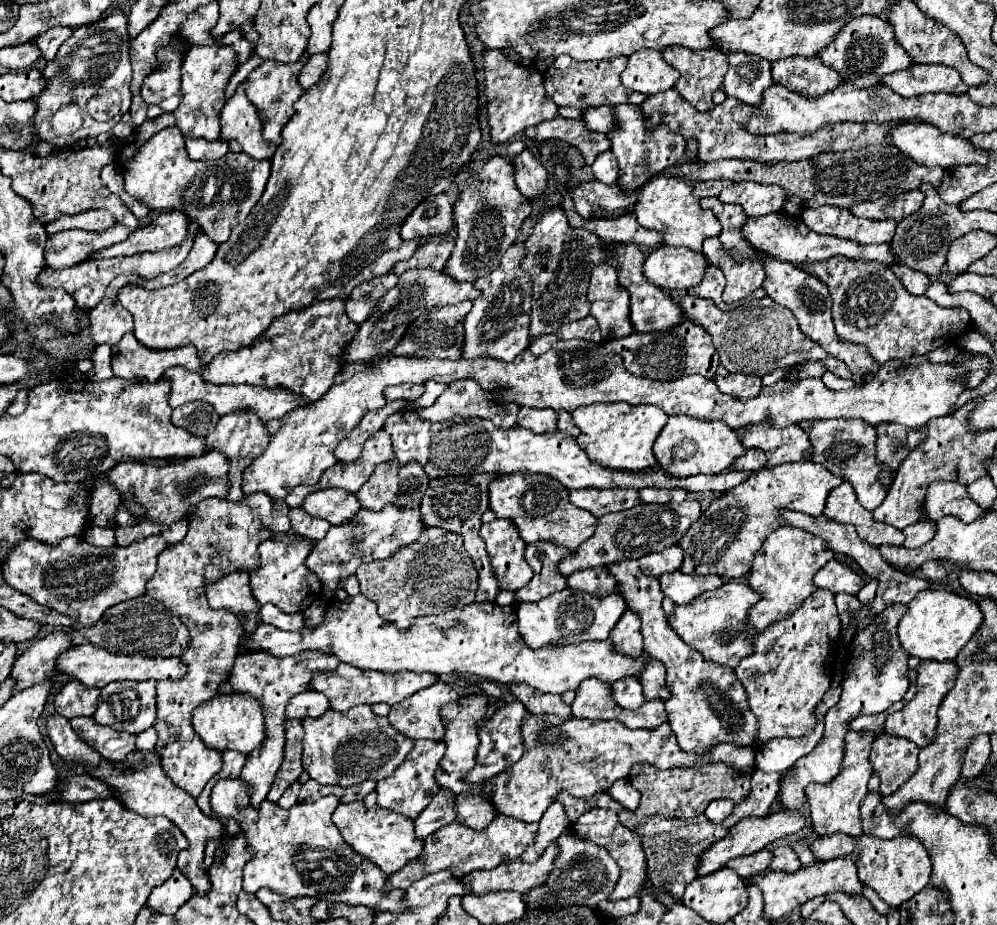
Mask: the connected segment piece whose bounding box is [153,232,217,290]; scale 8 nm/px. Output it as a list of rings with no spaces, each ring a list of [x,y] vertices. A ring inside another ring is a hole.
[[[201,232],[195,240],[195,246],[193,250],[189,252],[189,256],[185,258],[185,262],[181,264],[181,268],[175,268],[173,272],[169,274],[161,274],[153,280],[153,290],[157,288],[163,288],[163,286],[171,286],[183,278],[187,278],[189,274],[193,274],[195,270],[201,270],[205,268],[213,256],[217,252],[217,244],[213,244],[213,240],[209,240],[209,236],[205,236],[205,232]]]

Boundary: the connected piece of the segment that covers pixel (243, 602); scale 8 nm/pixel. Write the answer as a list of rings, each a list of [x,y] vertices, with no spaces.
[[[235,572],[207,586],[207,600],[211,608],[225,608],[245,620],[245,636],[259,626],[259,604],[249,588],[249,574]]]

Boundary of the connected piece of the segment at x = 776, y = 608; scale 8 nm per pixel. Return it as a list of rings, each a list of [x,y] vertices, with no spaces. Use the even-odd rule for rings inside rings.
[[[781,526],[773,534],[767,536],[763,546],[759,548],[751,572],[749,572],[749,586],[761,592],[761,600],[749,612],[749,626],[755,630],[765,630],[769,624],[789,616],[795,608],[803,604],[815,592],[813,576],[819,568],[823,568],[833,558],[833,552],[825,548],[825,542],[819,536],[813,536],[805,530],[797,530],[791,526]]]

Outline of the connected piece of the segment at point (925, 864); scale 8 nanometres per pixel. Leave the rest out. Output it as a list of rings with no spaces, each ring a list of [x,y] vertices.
[[[833,834],[827,838],[817,838],[811,846],[811,852],[817,860],[833,860],[839,856],[855,856],[859,868],[859,880],[867,888],[873,888],[889,906],[897,908],[903,900],[909,900],[913,894],[923,890],[931,880],[931,858],[925,852],[921,840],[911,836],[897,836],[891,840],[881,840],[877,836],[845,836]]]

